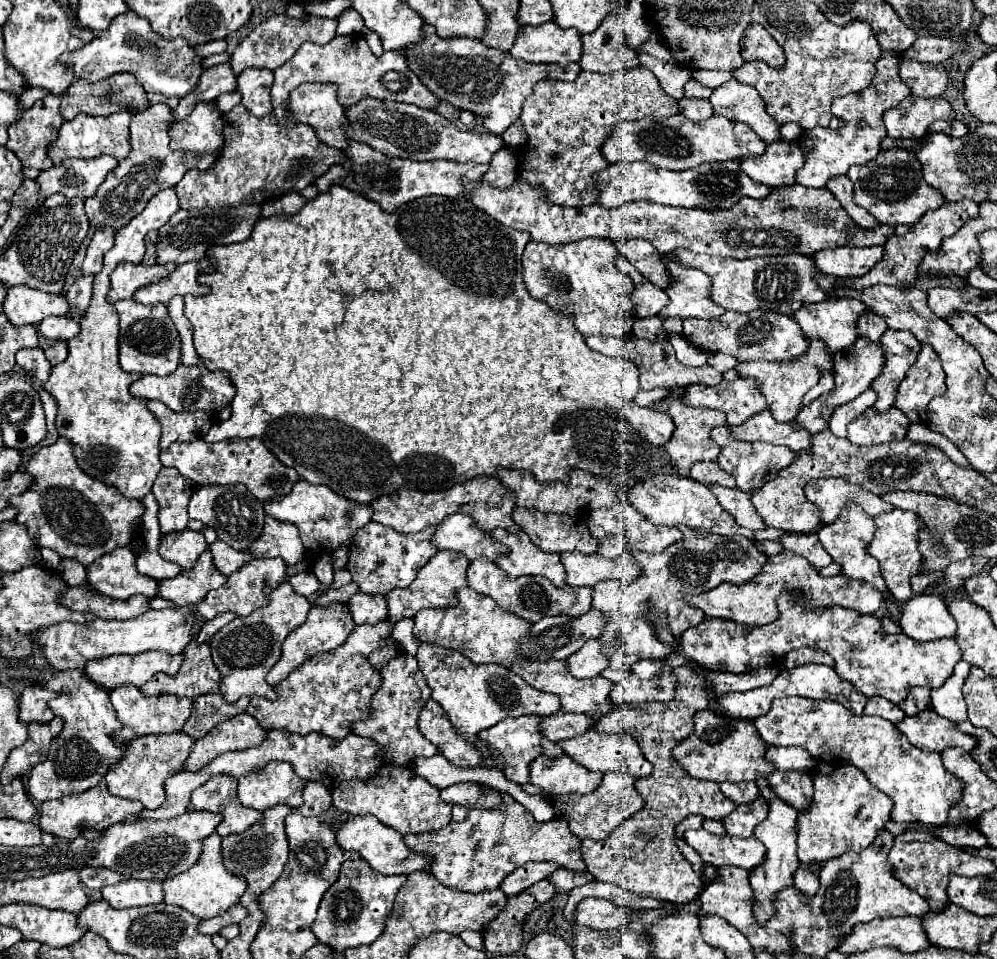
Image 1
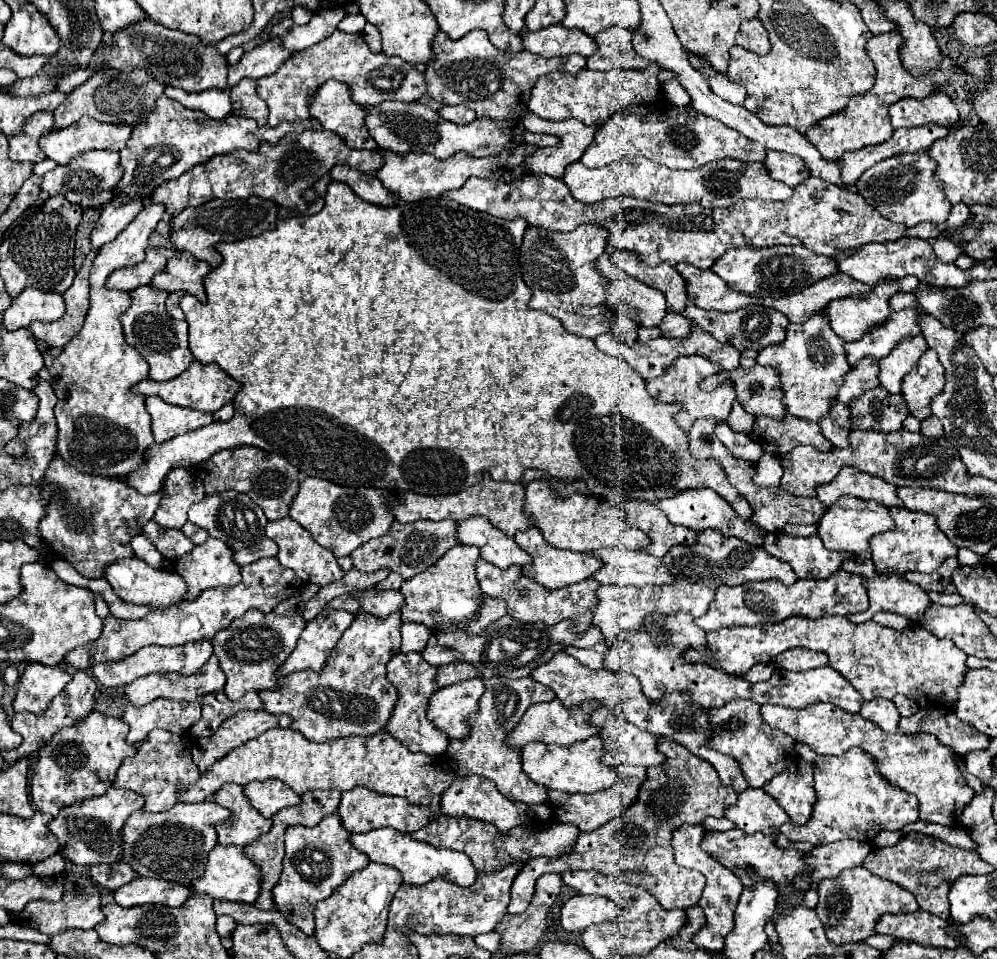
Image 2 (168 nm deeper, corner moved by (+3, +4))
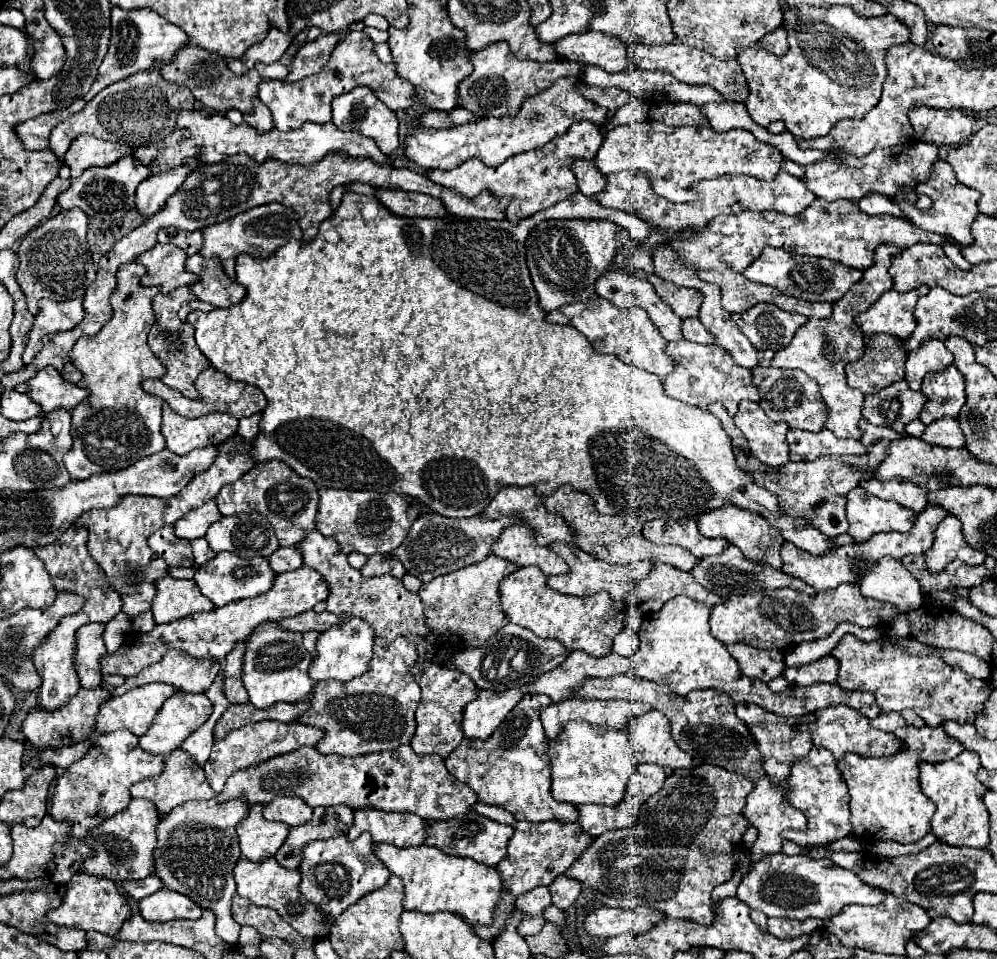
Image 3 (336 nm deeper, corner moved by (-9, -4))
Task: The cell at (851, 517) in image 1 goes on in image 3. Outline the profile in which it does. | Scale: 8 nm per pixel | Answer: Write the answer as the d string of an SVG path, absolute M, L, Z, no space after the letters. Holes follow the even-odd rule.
M860 486L850 490L846 498L848 498L846 512L850 522L848 534L858 544L866 542L870 536L878 532L890 532L890 530L908 532L916 522L914 512L902 508L896 502L868 494Z

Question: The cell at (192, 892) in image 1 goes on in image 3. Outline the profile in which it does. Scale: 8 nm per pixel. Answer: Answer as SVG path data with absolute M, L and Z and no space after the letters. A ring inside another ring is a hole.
M266 858L262 862L240 860L236 864L234 876L236 876L236 884L238 884L238 894L240 896L252 900L258 906L266 906L266 908L276 910L304 938L310 938L310 940L316 940L316 938L324 940L324 938L328 938L330 922L326 922L322 912L318 912L318 906L312 904L310 900L306 900L300 894L300 890L298 890L300 880L302 880L298 868L294 868L294 870L282 868L282 866L278 866L278 862L274 858Z

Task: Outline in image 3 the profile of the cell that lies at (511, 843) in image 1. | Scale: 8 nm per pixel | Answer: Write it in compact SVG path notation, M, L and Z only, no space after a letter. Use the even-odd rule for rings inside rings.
M466 812L462 816L454 816L450 820L434 820L426 826L426 846L436 846L446 854L474 858L480 864L496 866L506 856L508 840L512 838L514 828L508 824L494 822L478 812Z

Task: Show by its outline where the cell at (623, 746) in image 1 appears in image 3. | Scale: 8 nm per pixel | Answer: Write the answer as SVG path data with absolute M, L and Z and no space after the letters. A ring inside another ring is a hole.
M652 710L638 718L632 728L634 756L642 764L658 764L666 770L692 768L694 760L688 752L680 750L670 736L670 722L658 710Z

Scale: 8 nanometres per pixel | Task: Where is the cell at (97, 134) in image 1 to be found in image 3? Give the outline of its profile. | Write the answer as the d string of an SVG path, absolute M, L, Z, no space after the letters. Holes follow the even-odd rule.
M84 134L72 142L64 162L70 166L72 178L76 178L90 166L110 166L128 154L132 154L130 146L118 142L104 142L90 134Z

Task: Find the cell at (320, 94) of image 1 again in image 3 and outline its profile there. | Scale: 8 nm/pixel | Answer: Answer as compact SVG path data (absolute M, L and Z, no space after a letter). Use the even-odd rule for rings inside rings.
M358 86L358 88L350 90L348 94L336 96L332 100L332 122L340 130L358 130L364 136L374 138L376 144L378 144L378 148L384 154L392 154L400 146L400 140L398 140L398 118L396 118L396 114L386 104L382 104L368 86Z

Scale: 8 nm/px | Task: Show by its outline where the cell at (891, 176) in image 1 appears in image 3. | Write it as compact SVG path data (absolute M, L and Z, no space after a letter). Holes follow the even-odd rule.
M938 160L934 164L934 176L928 182L918 184L914 190L900 190L898 196L894 198L894 202L904 210L904 214L922 230L926 232L934 232L940 236L948 236L950 240L954 240L958 246L970 246L972 244L972 232L970 226L974 222L974 218L978 216L978 190L966 188L964 184L960 184L954 176L954 170L950 168L950 164L946 160ZM918 194L926 194L932 198L932 208L930 210L918 210L916 208L916 196Z

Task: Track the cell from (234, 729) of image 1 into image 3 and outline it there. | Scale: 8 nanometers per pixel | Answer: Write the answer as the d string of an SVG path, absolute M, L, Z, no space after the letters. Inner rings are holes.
M264 720L264 722L246 724L244 728L238 728L238 730L230 732L226 738L214 742L212 754L210 754L208 762L204 764L204 772L206 772L208 784L212 786L212 790L216 794L220 794L224 784L226 784L226 780L234 772L258 766L264 760L270 760L270 758L280 756L280 754L294 752L294 750L298 750L302 746L316 746L322 740L322 736L324 736L322 730L318 730L314 726L306 726L302 722L288 722L288 724L284 724L284 722Z

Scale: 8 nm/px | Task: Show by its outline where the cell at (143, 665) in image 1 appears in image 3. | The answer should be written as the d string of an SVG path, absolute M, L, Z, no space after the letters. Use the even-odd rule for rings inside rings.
M170 650L164 654L160 662L150 664L140 674L126 678L124 686L118 692L128 692L132 688L152 682L170 684L184 692L204 692L214 682L218 670L220 670L220 662L216 660L194 658L186 652Z

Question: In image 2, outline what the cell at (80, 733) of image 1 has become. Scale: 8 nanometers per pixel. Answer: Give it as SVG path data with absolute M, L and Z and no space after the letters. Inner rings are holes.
M92 710L74 728L64 728L54 734L36 758L30 778L30 794L38 812L58 816L60 808L74 802L100 796L112 786L116 770L126 756L134 756L136 746L126 744L126 722Z

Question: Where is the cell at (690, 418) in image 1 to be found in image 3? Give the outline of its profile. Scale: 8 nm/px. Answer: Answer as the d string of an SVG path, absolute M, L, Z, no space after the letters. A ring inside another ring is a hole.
M682 340L682 342L670 342L666 352L674 356L674 360L678 362L674 366L674 372L664 380L668 396L700 408L706 408L712 402L720 402L724 404L730 416L738 412L738 404L744 398L758 400L758 388L754 388L752 382L752 370L734 364L734 358L724 348L718 348L714 344L694 344Z

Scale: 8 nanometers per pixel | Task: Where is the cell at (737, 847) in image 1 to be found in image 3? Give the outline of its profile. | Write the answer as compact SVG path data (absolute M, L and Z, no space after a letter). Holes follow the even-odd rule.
M778 852L764 856L750 868L738 886L736 896L766 916L792 920L828 920L848 904L882 904L886 892L876 886L866 886L866 882L862 882L854 872L836 866L832 860L812 860L802 854L784 856Z

